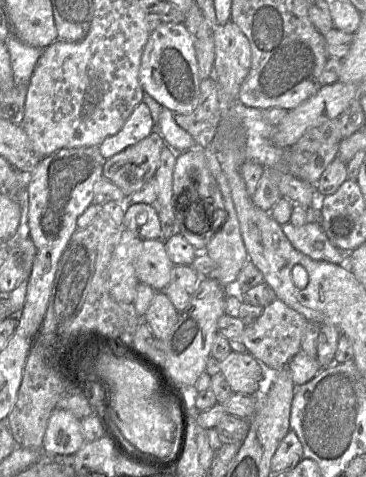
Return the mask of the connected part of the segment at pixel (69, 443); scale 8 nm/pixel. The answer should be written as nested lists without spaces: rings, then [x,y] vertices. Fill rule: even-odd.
[[[54,409],[44,434],[43,452],[74,455],[85,442],[81,431],[81,419],[69,411]]]

